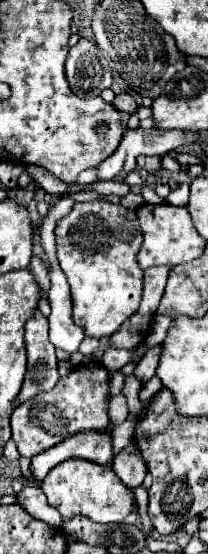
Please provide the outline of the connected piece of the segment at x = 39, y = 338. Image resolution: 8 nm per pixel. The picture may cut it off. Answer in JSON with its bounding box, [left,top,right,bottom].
[16,310,60,402]

